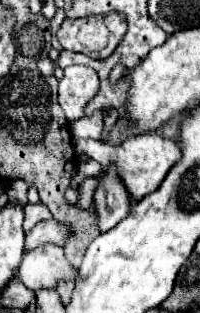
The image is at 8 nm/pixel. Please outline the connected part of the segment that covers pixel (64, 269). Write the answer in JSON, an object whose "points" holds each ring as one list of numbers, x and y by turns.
{"points":[[43,244,25,252,17,276,27,288,39,290,55,288,59,280,75,280,77,270,67,262,61,246]]}

